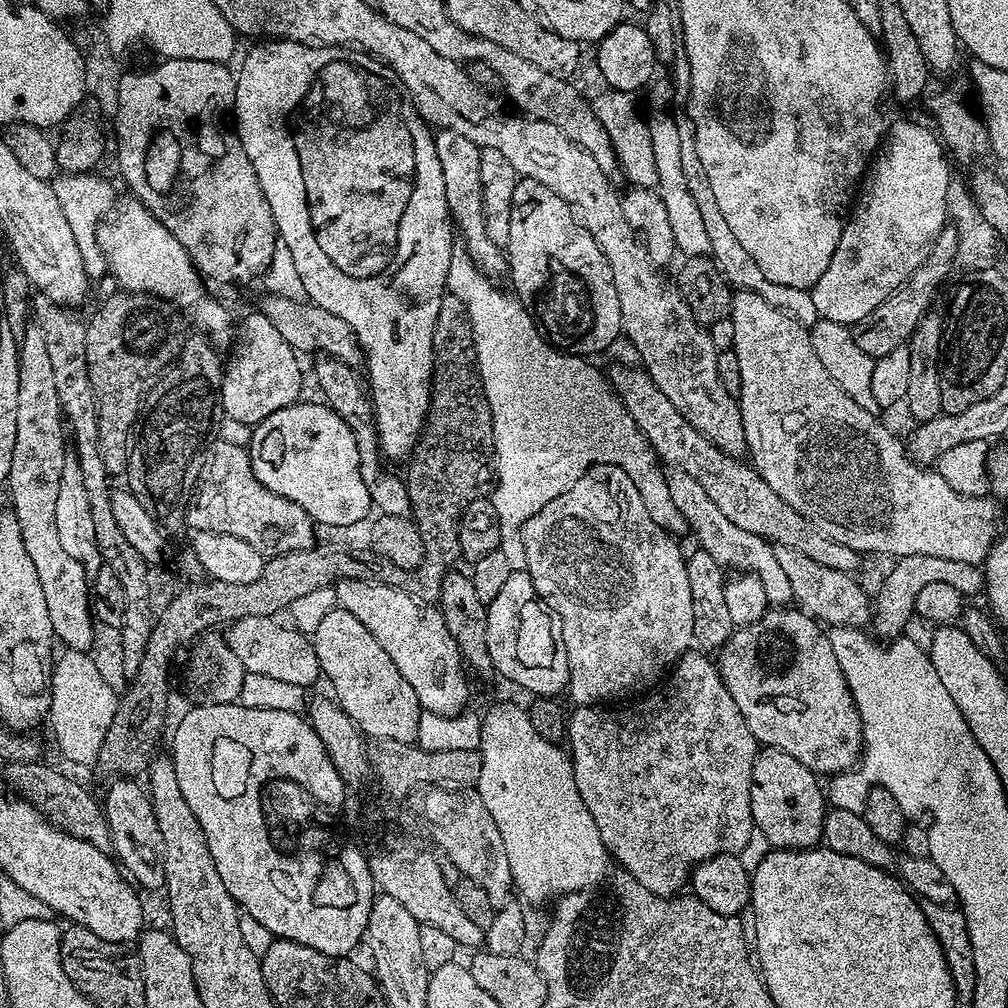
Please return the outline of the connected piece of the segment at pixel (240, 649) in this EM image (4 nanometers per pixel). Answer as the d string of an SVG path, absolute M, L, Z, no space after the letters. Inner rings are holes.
M271 616L234 620L229 632L226 632L227 642L232 652L238 654L238 662L242 662L245 672L266 674L266 678L278 678L278 682L290 682L299 688L311 689L311 684L322 676L311 639L301 629L287 623L279 624L278 621Z

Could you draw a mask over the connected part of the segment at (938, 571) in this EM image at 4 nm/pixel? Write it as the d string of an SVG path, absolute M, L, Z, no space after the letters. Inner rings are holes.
M914 554L899 557L893 564L896 565L887 569L881 589L874 595L870 621L871 631L884 642L905 635L904 627L914 620L918 594L924 587L930 586L930 582L950 582L950 586L954 586L965 598L972 598L979 588L981 591L985 587L983 571L970 562L954 562L951 558L932 558L926 554Z

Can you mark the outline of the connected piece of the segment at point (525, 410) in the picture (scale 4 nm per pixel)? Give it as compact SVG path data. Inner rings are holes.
M456 242L452 246L450 258L450 274L446 285L447 291L453 292L468 307L470 322L474 330L476 343L476 361L480 367L480 381L490 406L492 425L494 426L494 446L496 458L494 461L494 487L490 499L494 506L494 514L498 514L500 527L499 552L506 554L506 562L514 572L526 572L526 550L520 547L520 529L546 502L554 502L558 494L566 494L578 478L587 472L594 464L613 464L622 470L634 482L638 494L642 497L650 518L658 522L666 531L673 534L688 532L686 518L682 518L682 510L670 498L670 486L665 469L648 440L640 432L634 418L627 412L620 396L613 386L595 368L595 363L589 362L579 354L567 356L564 352L555 352L543 340L541 329L536 327L531 311L515 295L495 288L493 277L481 272L472 263L467 247Z

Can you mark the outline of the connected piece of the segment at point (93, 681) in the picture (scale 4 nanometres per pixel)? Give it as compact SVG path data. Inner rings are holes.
M73 648L61 651L55 657L50 673L50 699L48 702L47 723L52 723L52 736L60 747L60 752L72 764L95 765L99 758L99 748L106 737L107 728L114 719L118 692L106 684L98 672L93 657L88 652Z

